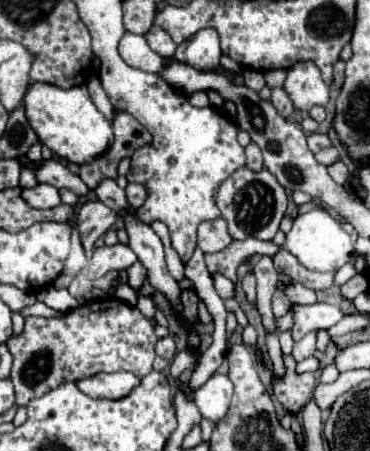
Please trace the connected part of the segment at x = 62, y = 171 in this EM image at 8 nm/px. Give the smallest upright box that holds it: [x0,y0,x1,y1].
[34,160,90,196]

